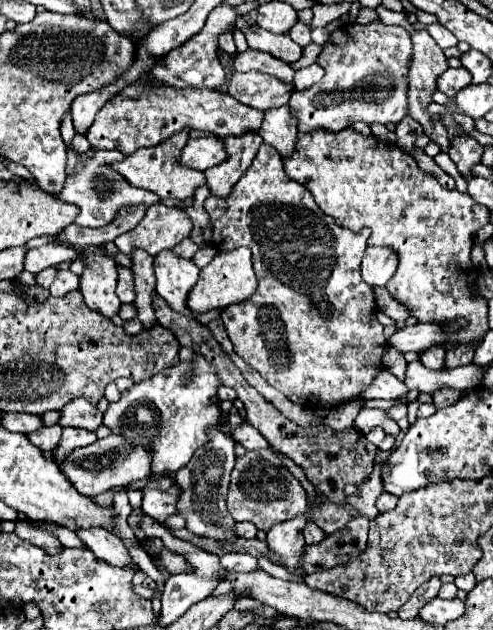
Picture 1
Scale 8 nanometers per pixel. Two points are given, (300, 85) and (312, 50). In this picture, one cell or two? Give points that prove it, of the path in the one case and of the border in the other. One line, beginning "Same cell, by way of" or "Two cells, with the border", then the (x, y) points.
Two cells, with the border (295, 71), (298, 71), (299, 69), (304, 69), (305, 67), (309, 67), (309, 65), (312, 65), (316, 62)

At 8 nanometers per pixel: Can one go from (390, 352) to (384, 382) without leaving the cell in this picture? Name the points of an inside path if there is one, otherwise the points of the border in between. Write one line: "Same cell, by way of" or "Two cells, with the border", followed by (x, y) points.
Two cells, with the border (383, 368), (387, 369), (389, 373), (395, 375), (395, 377), (397, 377), (399, 381), (405, 382)

